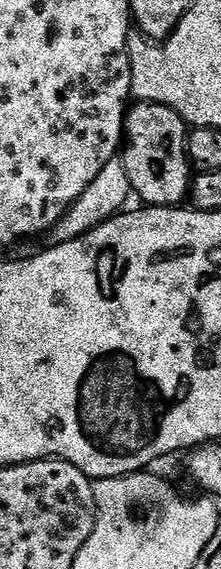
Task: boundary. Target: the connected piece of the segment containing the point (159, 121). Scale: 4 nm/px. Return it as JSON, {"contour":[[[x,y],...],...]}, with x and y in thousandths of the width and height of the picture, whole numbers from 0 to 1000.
{"contour":[[[638,178],[584,190],[561,209],[561,237],[552,243],[552,281],[570,293],[570,308],[588,313],[602,341],[638,346],[670,364],[796,364],[814,353],[855,344],[860,313],[878,297],[851,278],[855,221],[814,200],[747,185],[706,185],[688,178]]]}

